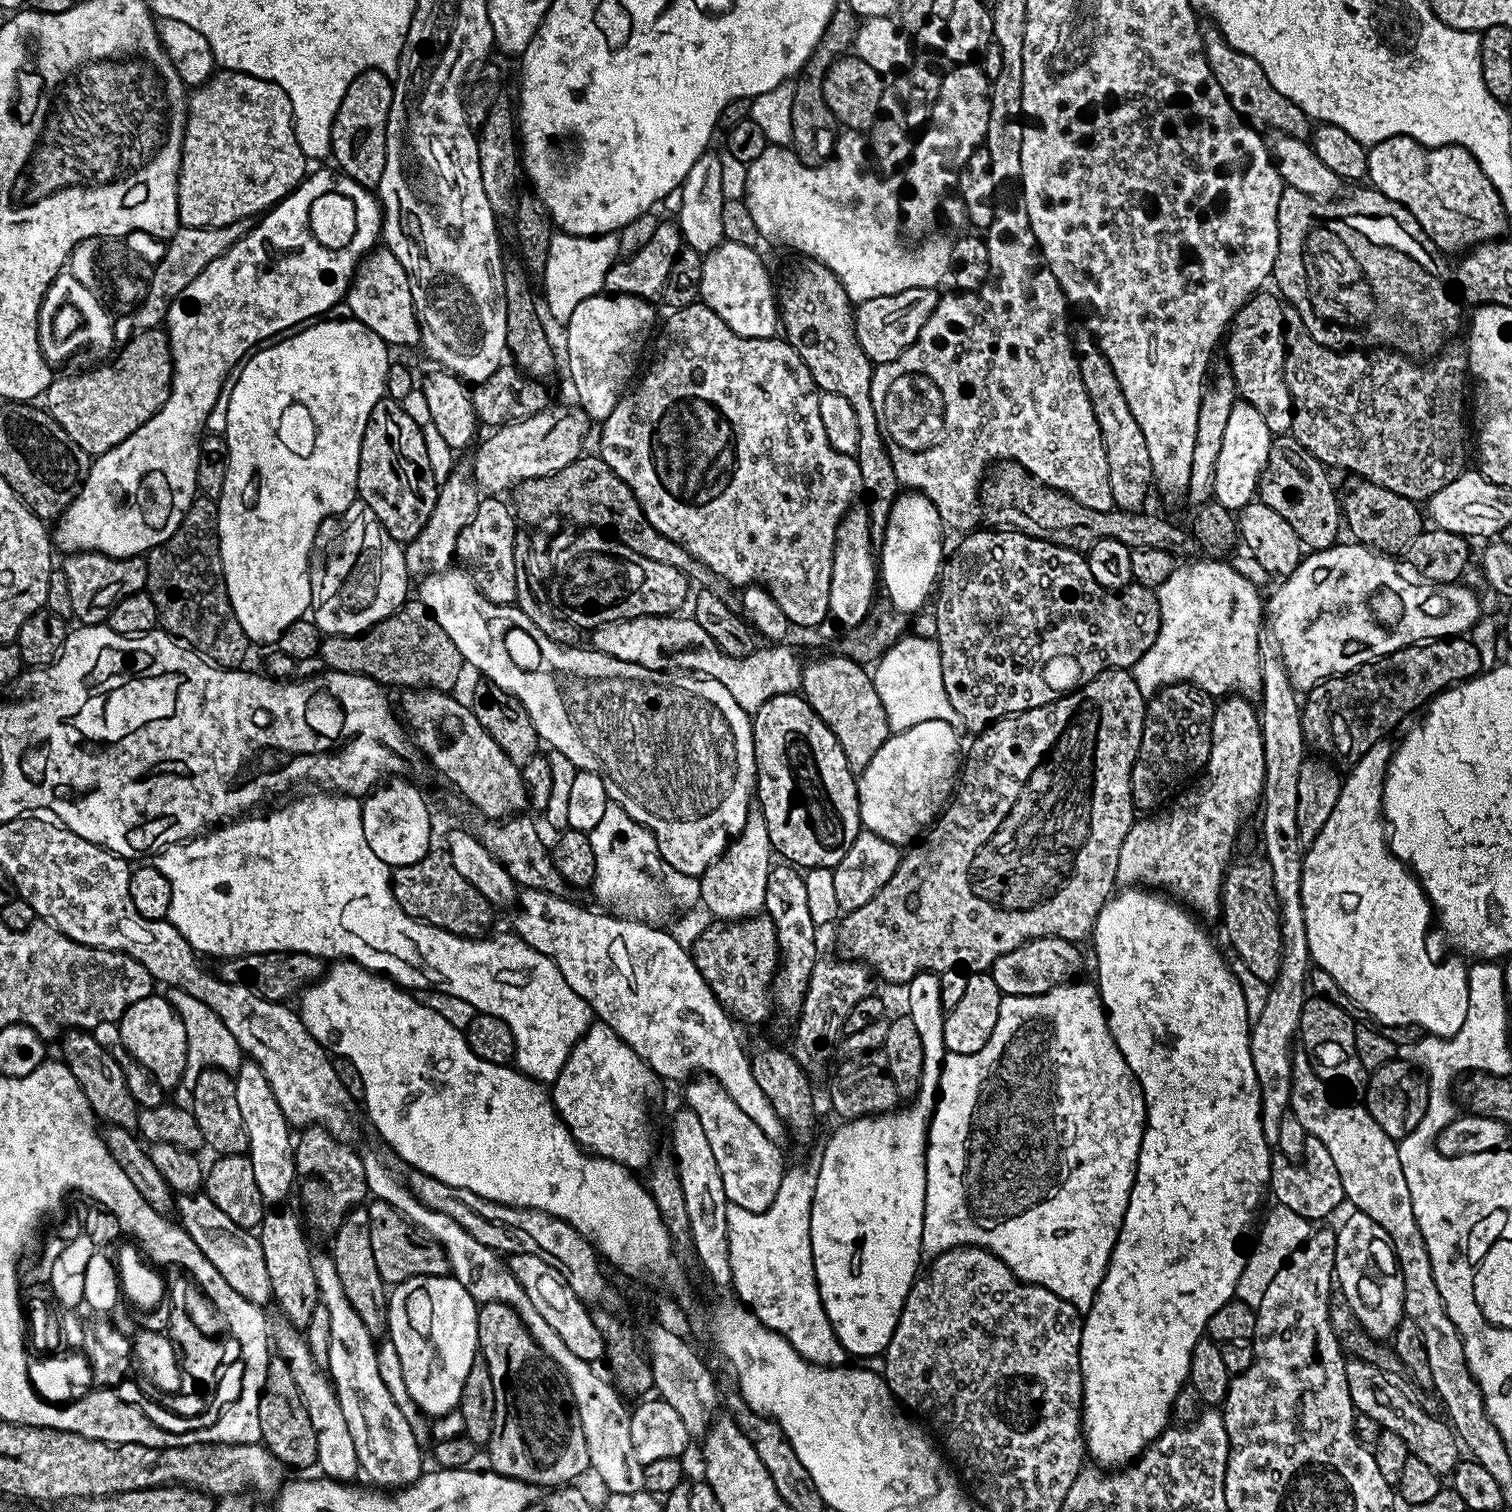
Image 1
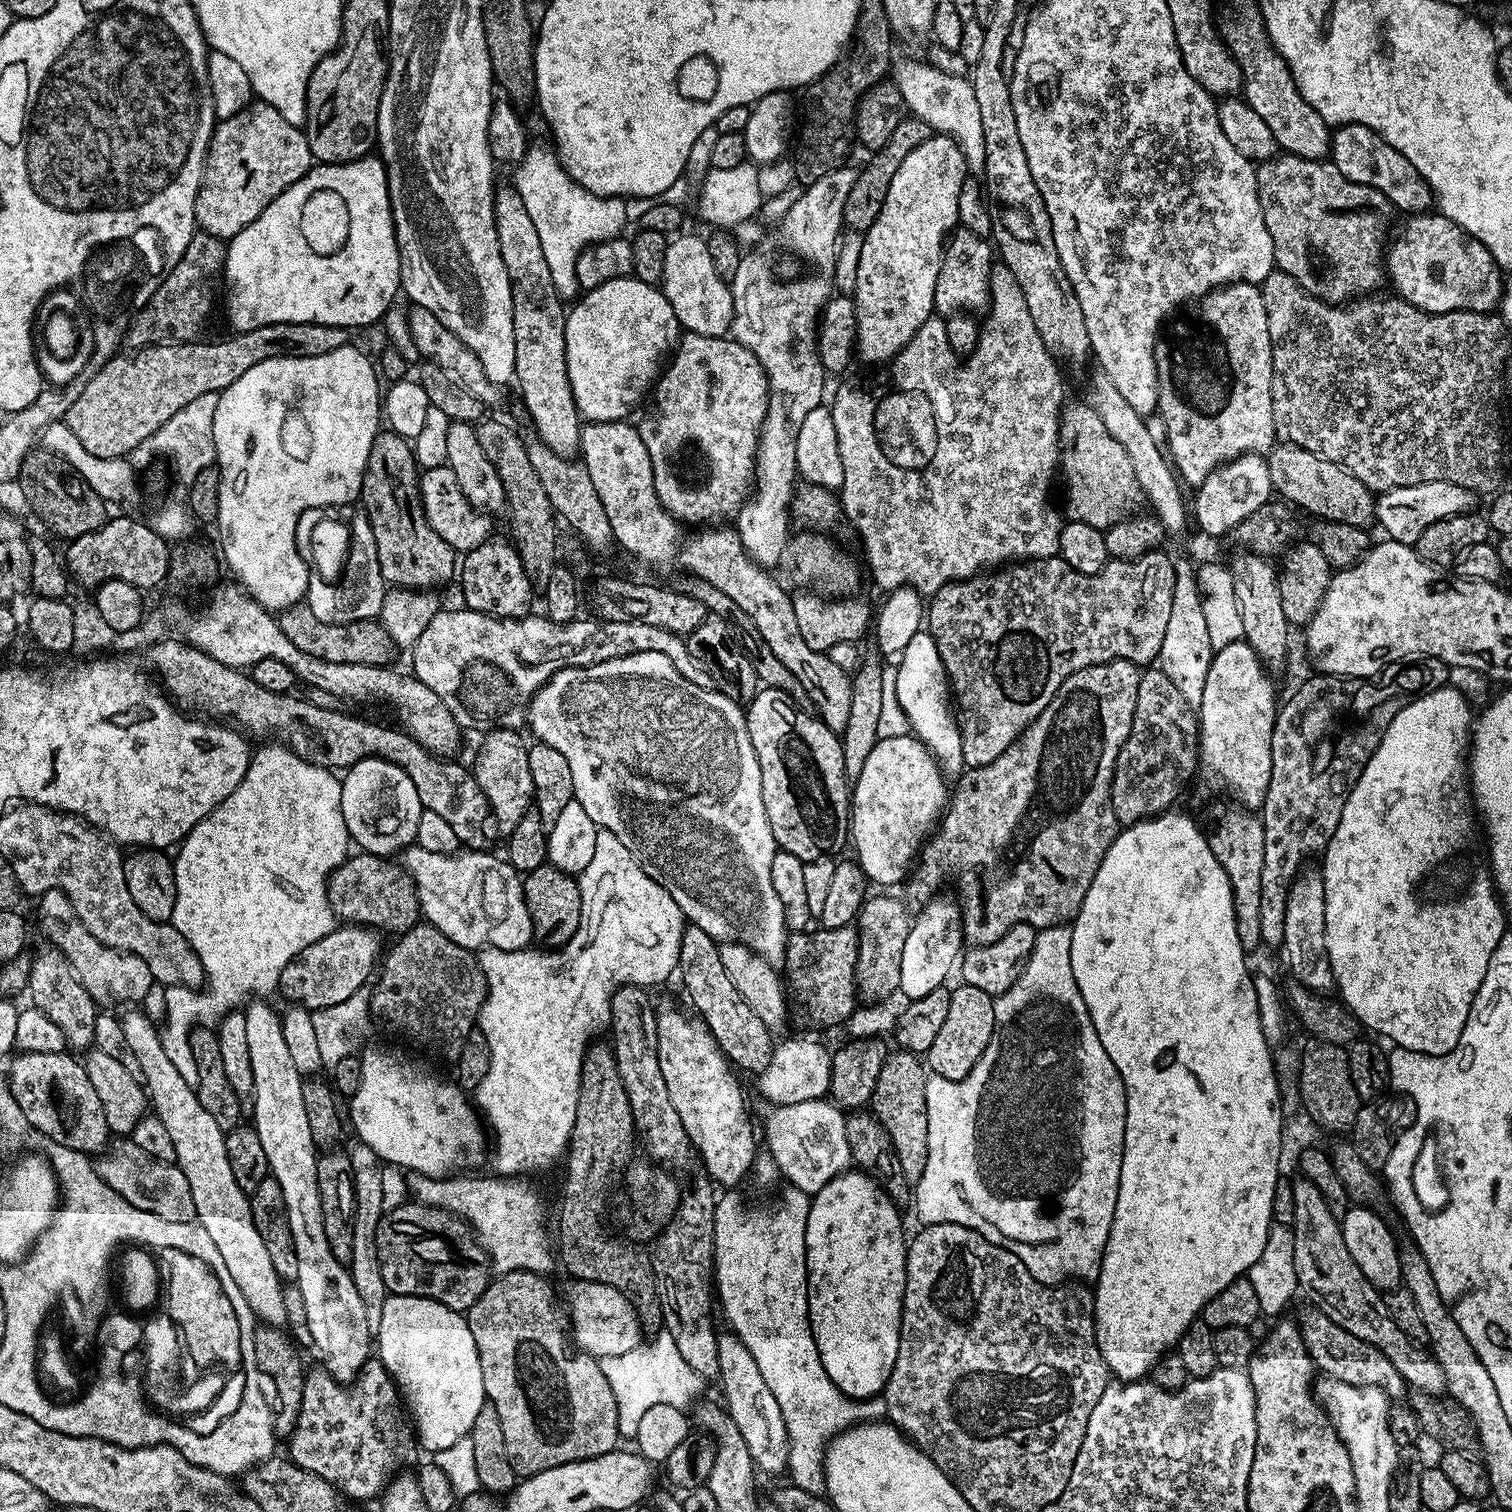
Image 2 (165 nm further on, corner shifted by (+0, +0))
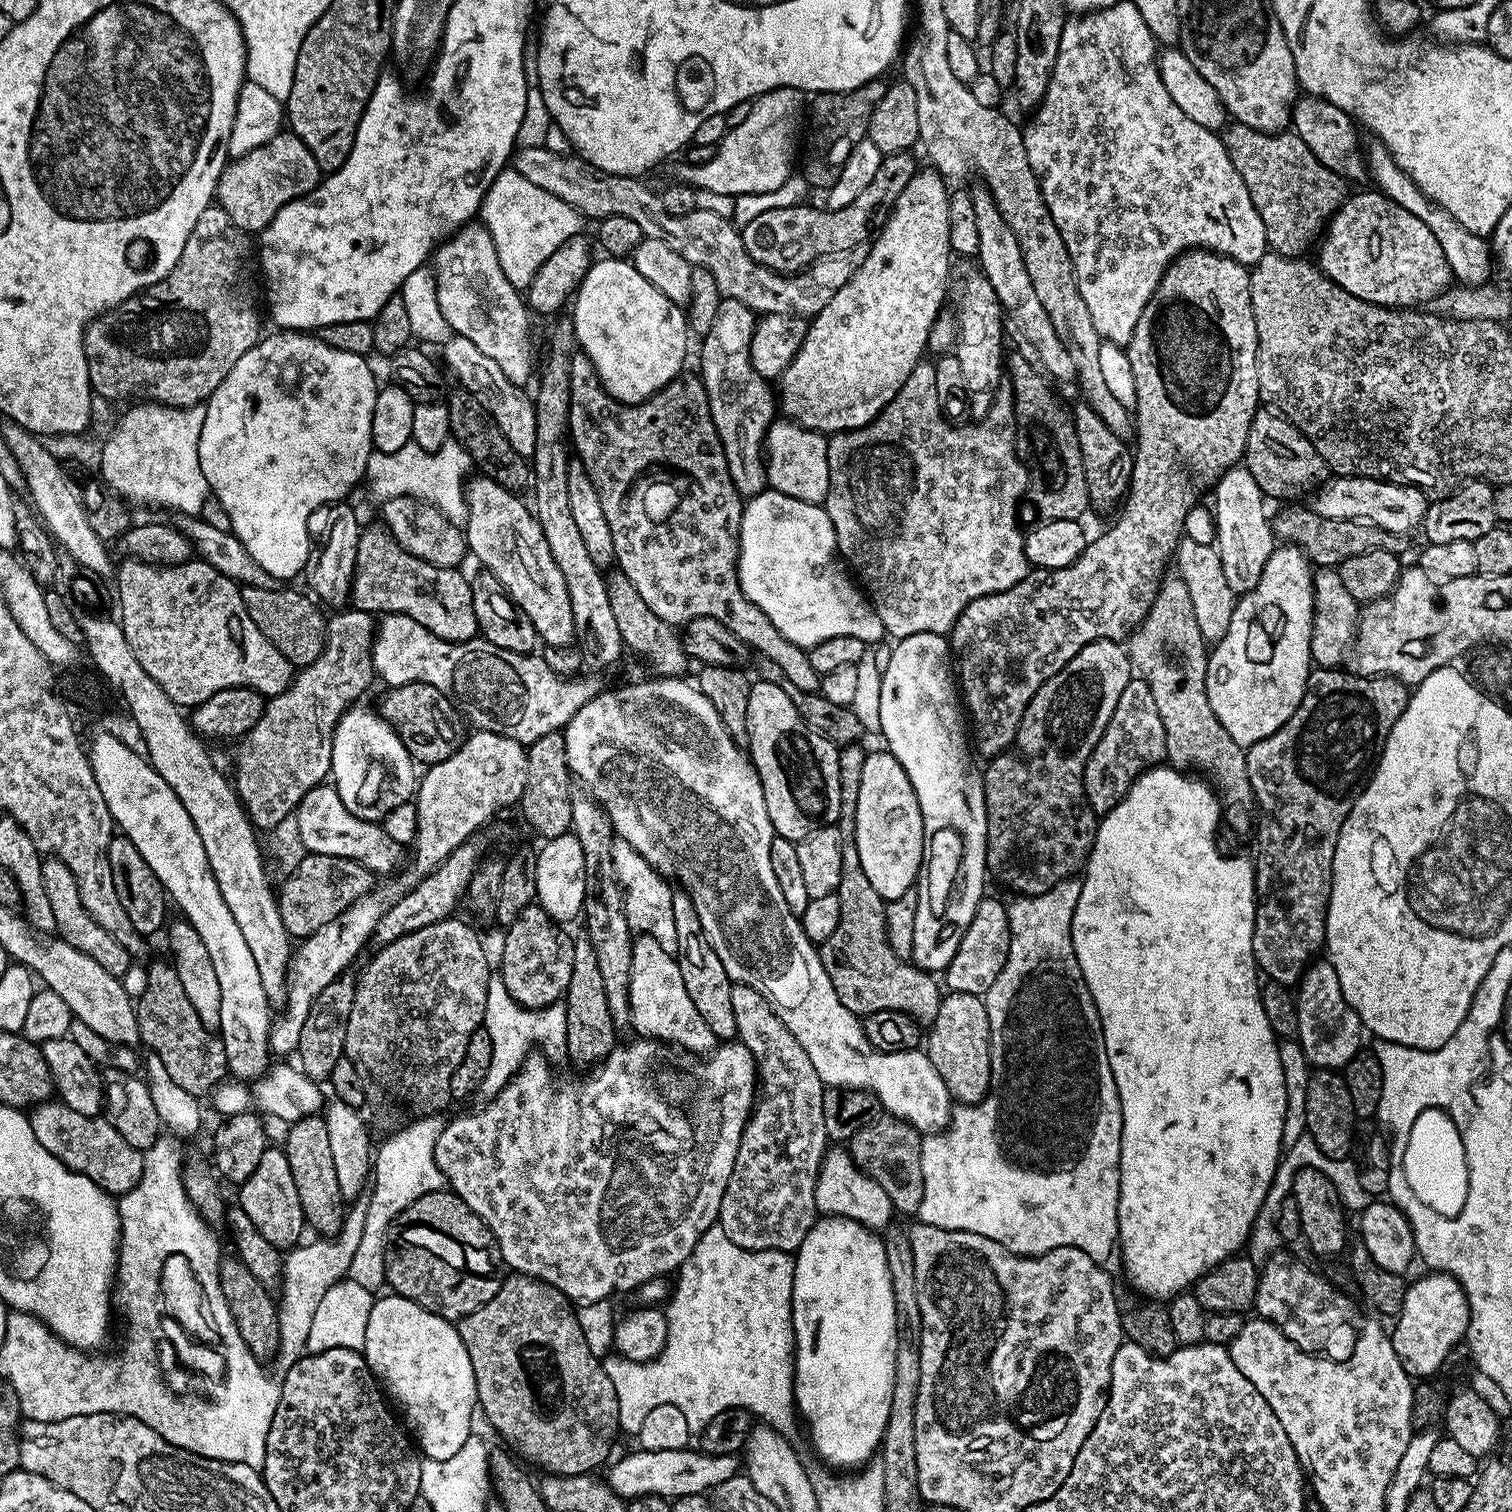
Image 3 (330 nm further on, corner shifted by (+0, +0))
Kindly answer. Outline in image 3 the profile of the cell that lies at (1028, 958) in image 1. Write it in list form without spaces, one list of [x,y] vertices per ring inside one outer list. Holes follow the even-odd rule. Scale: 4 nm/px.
[[[992,894],[985,895],[978,902],[978,910],[974,910],[974,918],[970,918],[970,926],[966,926],[966,934],[962,934],[962,942],[958,942],[958,952],[942,973],[947,991],[983,998],[994,986],[998,974],[1002,974],[1002,966],[1006,966],[1011,937],[1005,901],[995,900]]]

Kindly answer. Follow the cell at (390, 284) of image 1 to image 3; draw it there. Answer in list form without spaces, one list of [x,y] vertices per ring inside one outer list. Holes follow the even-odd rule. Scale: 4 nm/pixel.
[[[455,334],[447,340],[442,346],[444,352],[443,363],[448,363],[447,371],[457,376],[459,387],[464,388],[468,392],[472,392],[484,404],[485,410],[494,418],[498,429],[502,430],[510,445],[522,457],[530,458],[534,454],[534,410],[535,403],[524,393],[525,389],[521,385],[510,382],[510,378],[506,378],[506,374],[502,374],[502,369],[495,364],[489,356],[482,354],[482,350],[478,350],[478,346],[474,346],[474,342],[470,342],[470,338],[465,336],[457,336]]]

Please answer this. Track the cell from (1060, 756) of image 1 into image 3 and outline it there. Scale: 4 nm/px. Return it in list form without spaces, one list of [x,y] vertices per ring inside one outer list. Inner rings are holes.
[[[1095,640],[1082,646],[1082,650],[1078,650],[1078,654],[1074,654],[1074,658],[1070,658],[1070,662],[1066,662],[1066,666],[1062,666],[1062,670],[1058,674],[1051,676],[1038,690],[1038,694],[1034,694],[1030,706],[1026,706],[1026,714],[1022,714],[1022,722],[1018,726],[1015,742],[1015,747],[1020,748],[1020,752],[1024,756],[1001,754],[993,756],[987,761],[988,769],[985,767],[982,775],[984,791],[988,793],[988,871],[993,877],[996,875],[1006,887],[1013,888],[1016,894],[1037,896],[1050,890],[1058,882],[1075,877],[1083,869],[1088,854],[1092,850],[1098,823],[1097,813],[1093,812],[1092,807],[1088,805],[1088,799],[1084,793],[1084,764],[1090,758],[1094,746],[1098,746],[1098,738],[1102,738],[1102,734],[1110,722],[1110,714],[1114,714],[1114,706],[1118,706],[1118,698],[1122,698],[1122,690],[1126,690],[1126,686],[1133,679],[1134,669],[1123,643],[1114,640]]]

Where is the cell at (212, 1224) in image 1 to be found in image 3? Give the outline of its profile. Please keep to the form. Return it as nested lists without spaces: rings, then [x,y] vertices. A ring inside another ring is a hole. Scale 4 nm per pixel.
[[[45,1102],[37,1104],[28,1116],[30,1126],[34,1130],[34,1138],[50,1154],[54,1154],[72,1172],[82,1174],[94,1181],[99,1188],[119,1198],[139,1184],[144,1170],[144,1152],[130,1146],[116,1127],[106,1118],[97,1118],[78,1114],[78,1110],[70,1110],[62,1102]]]

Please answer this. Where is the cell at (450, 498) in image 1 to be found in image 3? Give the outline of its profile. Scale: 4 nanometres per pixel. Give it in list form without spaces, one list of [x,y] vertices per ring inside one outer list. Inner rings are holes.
[[[340,610],[337,612],[340,613],[327,621],[324,649],[317,660],[310,665],[301,667],[299,671],[293,675],[292,684],[286,690],[282,690],[282,694],[271,697],[271,699],[265,703],[262,718],[252,729],[250,729],[250,731],[248,731],[247,736],[239,741],[240,753],[236,756],[236,778],[234,777],[234,787],[237,795],[240,797],[241,803],[244,805],[245,811],[248,813],[249,819],[257,829],[262,830],[262,828],[269,828],[269,830],[275,830],[281,827],[281,825],[287,821],[284,819],[286,819],[287,816],[289,819],[289,817],[295,813],[296,809],[299,808],[302,797],[310,790],[321,787],[321,785],[329,779],[332,770],[332,734],[336,730],[336,724],[344,717],[344,714],[348,711],[350,705],[359,701],[356,699],[371,686],[372,680],[374,681],[374,669],[372,667],[372,638],[376,635],[378,624],[374,619],[373,613],[357,612],[355,610]]]

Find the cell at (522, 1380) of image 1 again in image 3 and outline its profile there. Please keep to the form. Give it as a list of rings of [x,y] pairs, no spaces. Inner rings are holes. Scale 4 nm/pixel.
[[[509,1275],[504,1283],[500,1285],[498,1294],[494,1294],[494,1298],[490,1298],[490,1302],[486,1302],[478,1310],[474,1310],[459,1321],[458,1327],[462,1342],[470,1354],[470,1366],[474,1366],[479,1411],[482,1416],[484,1412],[485,1418],[492,1423],[493,1430],[502,1439],[509,1440],[513,1444],[511,1447],[517,1453],[520,1451],[530,1463],[545,1468],[543,1471],[553,1476],[592,1474],[597,1471],[595,1468],[602,1467],[601,1469],[603,1469],[609,1463],[608,1455],[612,1452],[612,1443],[615,1442],[616,1436],[621,1435],[620,1419],[618,1418],[618,1398],[614,1394],[614,1382],[610,1382],[602,1360],[590,1354],[590,1349],[586,1344],[585,1335],[582,1334],[582,1328],[579,1325],[573,1305],[557,1288],[552,1288],[549,1284],[543,1284],[541,1280],[536,1280],[533,1276]]]

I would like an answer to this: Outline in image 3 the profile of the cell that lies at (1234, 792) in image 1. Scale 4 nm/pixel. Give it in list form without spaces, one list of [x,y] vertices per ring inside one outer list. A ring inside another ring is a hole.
[[[1278,546],[1270,554],[1266,566],[1262,570],[1262,578],[1254,586],[1254,590],[1243,593],[1237,599],[1234,606],[1234,614],[1230,614],[1230,630],[1226,630],[1226,638],[1219,640],[1208,653],[1208,665],[1206,666],[1206,698],[1210,698],[1210,710],[1214,710],[1214,718],[1222,722],[1222,727],[1226,729],[1226,734],[1238,742],[1242,749],[1253,748],[1262,738],[1270,738],[1278,729],[1285,724],[1298,710],[1298,706],[1304,697],[1304,691],[1308,685],[1308,676],[1314,667],[1312,662],[1312,651],[1310,650],[1310,640],[1312,638],[1312,619],[1314,618],[1314,565],[1301,548],[1295,546]]]

